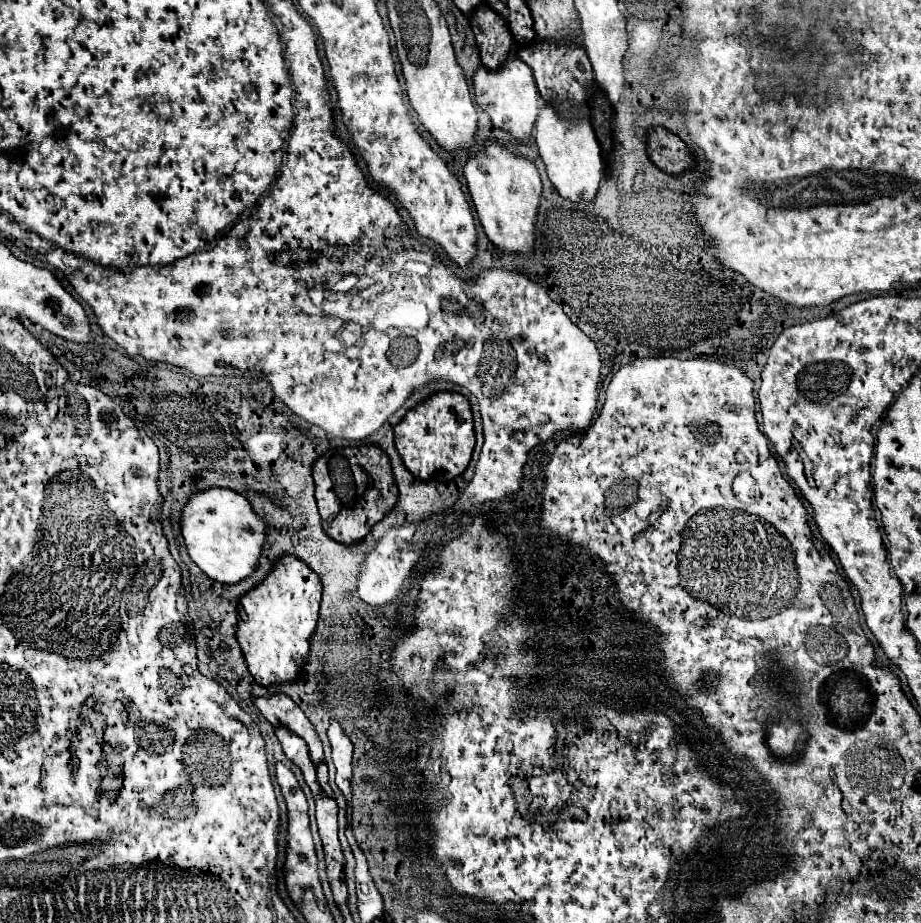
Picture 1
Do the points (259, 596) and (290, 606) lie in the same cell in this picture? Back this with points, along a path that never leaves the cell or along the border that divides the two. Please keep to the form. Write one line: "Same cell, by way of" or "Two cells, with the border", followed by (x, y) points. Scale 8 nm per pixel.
Same cell, by way of (273, 606)

